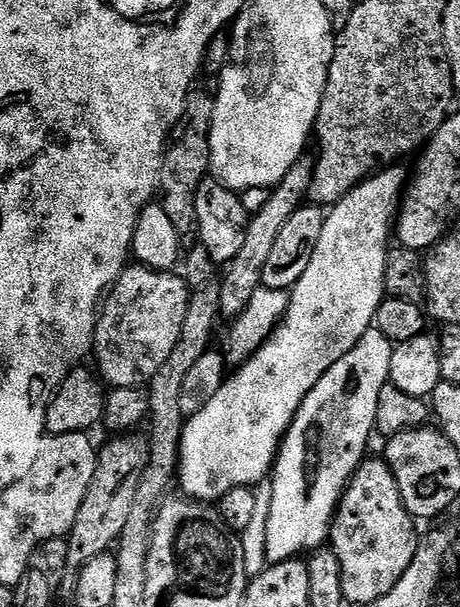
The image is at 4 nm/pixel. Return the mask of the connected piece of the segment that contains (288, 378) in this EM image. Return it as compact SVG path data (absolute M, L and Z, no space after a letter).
M388 166L375 173L374 176L368 176L363 183L359 184L352 192L345 194L345 198L341 198L326 213L323 229L321 230L321 239L317 242L317 250L313 250L313 259L309 261L309 267L306 268L305 274L301 274L301 278L295 283L294 288L290 289L289 299L287 301L287 314L285 319L280 323L279 327L271 333L271 337L260 346L259 349L251 356L246 357L242 361L243 364L239 368L239 373L232 375L225 380L217 397L206 405L198 414L190 417L184 423L183 437L181 438L181 446L179 447L179 467L177 469L178 487L183 487L188 497L200 502L217 502L225 494L229 494L229 490L234 488L249 488L258 486L268 479L269 473L272 471L276 456L279 455L279 445L282 444L284 436L287 435L289 426L293 422L293 418L297 414L297 410L303 405L303 400L309 394L309 390L313 390L313 386L317 386L317 382L324 374L331 369L341 358L345 358L345 354L349 354L349 350L353 350L353 346L357 346L357 342L361 342L361 338L366 334L375 323L375 315L380 306L383 305L387 287L385 286L385 270L387 269L387 255L389 253L389 243L393 236L393 225L397 220L397 209L403 199L403 193L409 183L408 173L403 173L399 166Z

